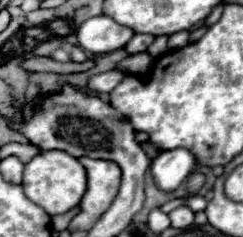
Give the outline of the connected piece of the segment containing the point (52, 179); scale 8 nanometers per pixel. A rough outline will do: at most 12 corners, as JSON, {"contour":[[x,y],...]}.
{"contour":[[40,151],[24,193],[48,215],[80,205],[86,169],[66,151]]}

